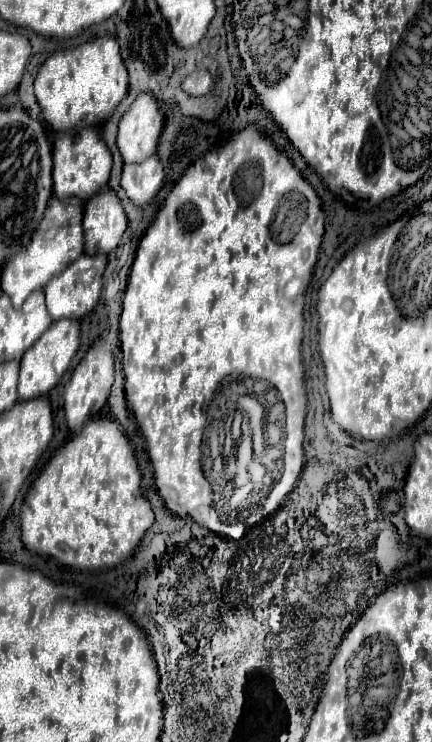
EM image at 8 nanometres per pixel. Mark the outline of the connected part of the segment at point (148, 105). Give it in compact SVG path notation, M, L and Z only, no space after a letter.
M140 94L118 124L118 150L124 162L142 162L156 152L164 114L152 94Z

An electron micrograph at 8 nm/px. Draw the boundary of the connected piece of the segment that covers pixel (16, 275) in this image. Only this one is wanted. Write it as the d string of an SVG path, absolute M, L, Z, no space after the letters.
M50 200L48 210L38 226L38 230L32 236L32 242L22 248L12 260L6 262L2 270L2 290L10 296L12 304L18 308L24 304L24 300L34 292L46 286L54 274L60 274L84 252L84 230L82 230L82 214L84 206L78 200L70 202L58 202Z

